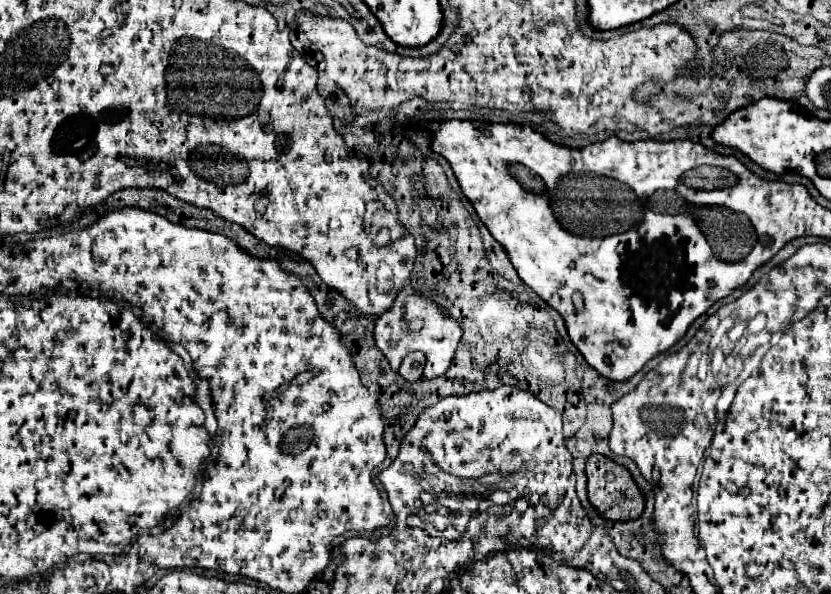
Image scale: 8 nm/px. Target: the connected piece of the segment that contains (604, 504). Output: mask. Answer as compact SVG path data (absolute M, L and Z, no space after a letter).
M593 454L587 458L587 496L591 506L597 510L597 514L601 518L613 520L613 522L629 522L641 516L643 508L645 508L645 500L643 494L639 490L639 486L635 484L635 480L631 478L629 470L615 464L611 458L601 456L601 454Z

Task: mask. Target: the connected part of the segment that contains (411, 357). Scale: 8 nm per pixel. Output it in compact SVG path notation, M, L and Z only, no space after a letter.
M411 352L405 356L401 368L399 368L399 374L409 380L409 382L415 382L421 378L423 374L423 366L425 366L425 354L423 352Z

